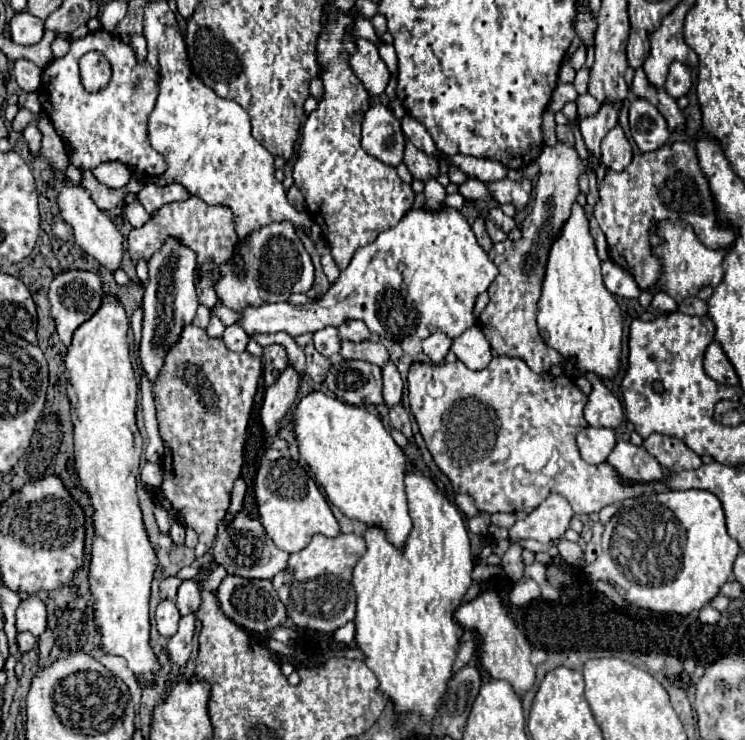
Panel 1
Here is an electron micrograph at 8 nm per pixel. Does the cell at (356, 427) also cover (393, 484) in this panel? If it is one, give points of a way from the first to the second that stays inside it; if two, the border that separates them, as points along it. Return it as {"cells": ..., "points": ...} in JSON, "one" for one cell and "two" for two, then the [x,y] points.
{"cells":"one","points":[[383,473]]}

